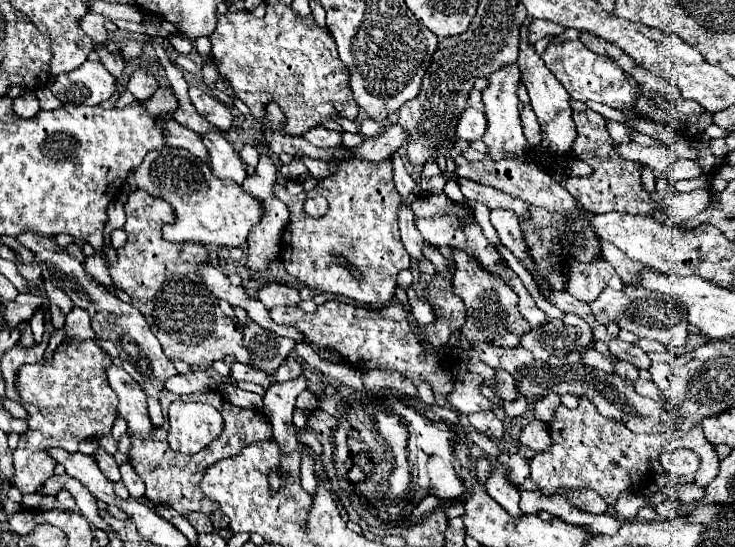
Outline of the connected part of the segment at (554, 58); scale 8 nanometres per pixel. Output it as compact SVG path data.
M580 39L550 45L542 53L542 59L548 65L548 69L556 75L556 79L564 85L564 89L570 93L570 97L576 101L598 101L598 103L604 103L608 107L616 107L620 111L626 111L628 107L636 105L638 83L634 79L630 79L608 57L596 55L590 49L586 49Z

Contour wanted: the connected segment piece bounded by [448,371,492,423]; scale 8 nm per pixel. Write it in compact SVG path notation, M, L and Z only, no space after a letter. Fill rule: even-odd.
M466 373L462 381L456 381L454 391L448 395L448 401L458 409L460 423L464 423L464 417L476 411L488 411L492 409L492 401L486 399L480 393L482 377L478 373Z

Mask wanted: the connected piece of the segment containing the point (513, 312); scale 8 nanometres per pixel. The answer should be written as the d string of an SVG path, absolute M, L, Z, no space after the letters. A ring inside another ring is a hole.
M454 249L456 275L454 275L454 293L458 293L468 309L466 323L462 327L462 335L474 347L480 343L492 343L500 347L520 347L522 333L530 331L530 323L518 313L518 295L504 283L498 275L484 271L476 259L468 257L464 251Z

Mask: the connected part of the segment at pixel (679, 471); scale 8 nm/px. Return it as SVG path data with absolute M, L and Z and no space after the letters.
M674 449L672 453L662 453L660 461L664 469L676 477L692 477L700 467L700 457L690 449Z

